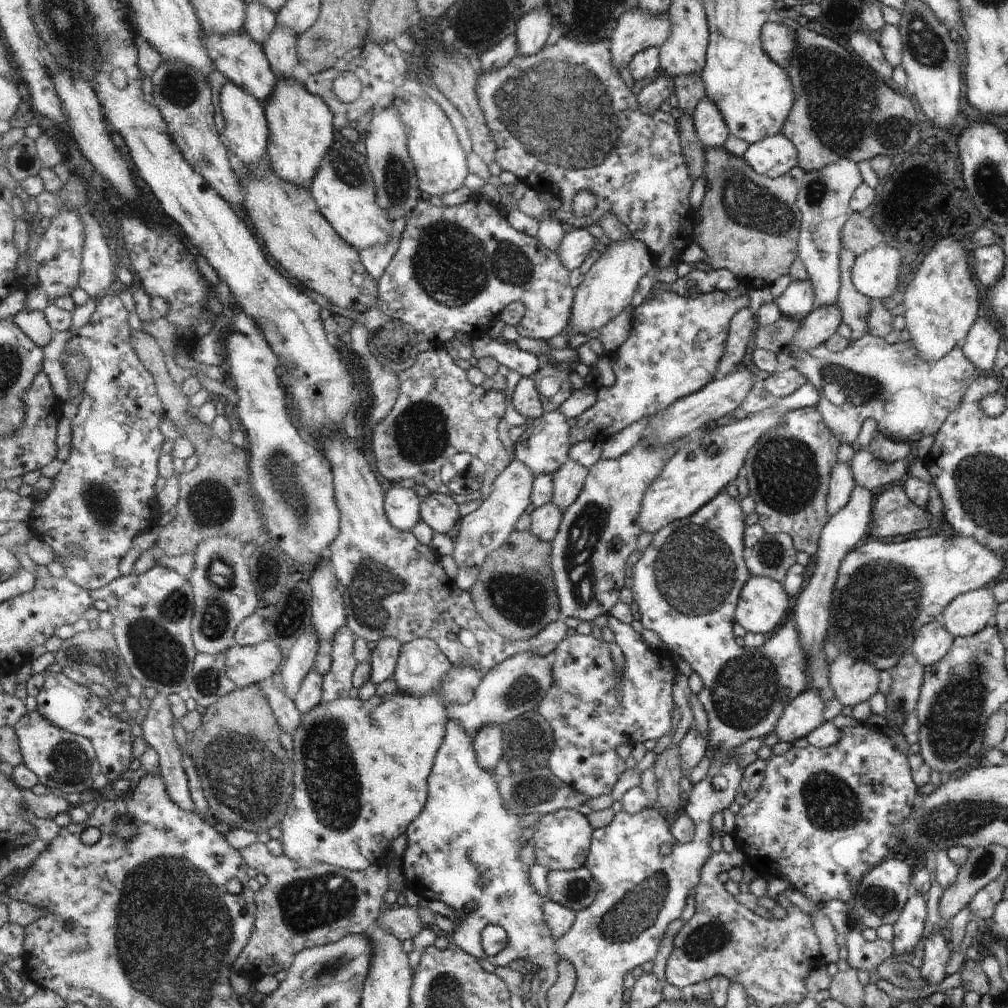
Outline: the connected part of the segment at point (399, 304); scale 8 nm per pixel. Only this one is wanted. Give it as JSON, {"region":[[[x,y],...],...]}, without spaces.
{"region":[[[472,197],[461,205],[453,205],[452,207],[437,207],[433,206],[427,199],[423,199],[417,203],[417,208],[408,216],[404,228],[404,232],[401,236],[401,242],[399,243],[399,250],[393,257],[391,264],[387,267],[385,274],[379,280],[380,285],[380,302],[376,304],[375,308],[381,310],[385,314],[393,318],[398,318],[407,324],[410,324],[416,332],[424,334],[433,345],[441,345],[453,338],[455,332],[467,333],[470,329],[473,329],[475,336],[483,336],[485,333],[485,326],[491,322],[491,320],[497,319],[501,311],[504,310],[508,304],[514,302],[523,302],[525,308],[525,316],[523,320],[518,324],[517,331],[520,336],[537,339],[537,340],[551,340],[553,336],[559,336],[569,328],[569,322],[571,322],[571,316],[573,312],[573,302],[575,300],[575,288],[569,284],[569,270],[565,270],[565,266],[561,264],[561,258],[559,258],[558,252],[553,252],[550,248],[547,248],[539,238],[536,236],[529,236],[525,232],[520,232],[517,228],[511,226],[511,222],[507,220],[507,215],[500,211],[495,204],[490,204],[485,200],[485,197]]]}

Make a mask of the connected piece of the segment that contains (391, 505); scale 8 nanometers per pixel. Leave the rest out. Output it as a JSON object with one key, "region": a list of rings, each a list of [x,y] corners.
{"region":[[[395,484],[386,491],[385,512],[389,522],[399,532],[411,531],[421,522],[421,502],[423,497],[419,496],[413,488],[405,488]]]}

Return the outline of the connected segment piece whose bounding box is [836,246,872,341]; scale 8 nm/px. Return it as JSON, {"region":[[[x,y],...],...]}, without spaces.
{"region":[[[840,246],[837,257],[839,286],[836,306],[841,314],[841,322],[850,330],[849,341],[853,341],[867,334],[865,318],[871,310],[872,300],[859,294],[851,284],[851,266],[855,260],[853,252]]]}

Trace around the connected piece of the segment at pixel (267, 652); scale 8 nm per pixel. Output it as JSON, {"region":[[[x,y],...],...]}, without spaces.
{"region":[[[273,636],[251,647],[236,645],[227,653],[227,674],[237,686],[246,687],[271,678],[281,670],[284,658]]]}

